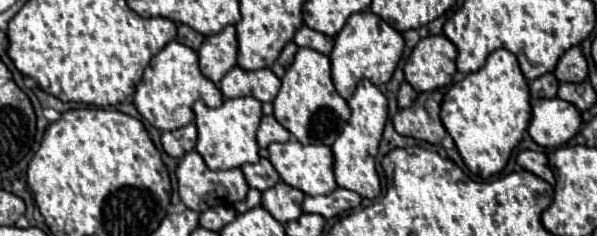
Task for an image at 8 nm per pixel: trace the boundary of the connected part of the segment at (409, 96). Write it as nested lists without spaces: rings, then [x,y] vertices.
[[[403,83],[399,93],[397,93],[397,103],[399,103],[401,109],[405,109],[405,107],[409,107],[413,103],[415,97],[417,97],[417,91],[409,83]]]

